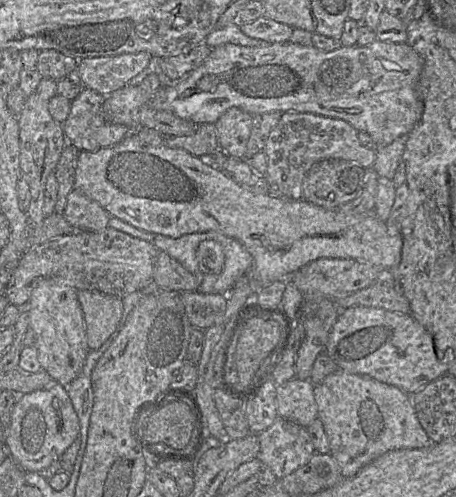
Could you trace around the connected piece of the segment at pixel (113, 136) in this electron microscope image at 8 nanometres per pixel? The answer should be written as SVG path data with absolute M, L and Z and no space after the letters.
M83 87L79 95L71 101L70 112L63 122L63 131L68 143L79 151L96 151L123 140L132 131L124 125L109 122L103 114L102 106L106 96Z

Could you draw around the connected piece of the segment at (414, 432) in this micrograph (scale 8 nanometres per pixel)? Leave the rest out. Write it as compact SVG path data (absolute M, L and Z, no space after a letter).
M338 370L314 387L318 418L321 420L330 446L330 454L340 467L343 479L355 476L363 467L384 453L399 449L420 449L432 443L421 426L411 396L395 386L379 382L369 376Z

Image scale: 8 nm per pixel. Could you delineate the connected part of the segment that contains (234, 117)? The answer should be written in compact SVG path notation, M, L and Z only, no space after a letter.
M231 107L215 122L219 149L227 155L245 158L253 116L240 108Z

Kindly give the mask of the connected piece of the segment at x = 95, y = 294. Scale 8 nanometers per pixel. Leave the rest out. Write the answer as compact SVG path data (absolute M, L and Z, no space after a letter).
M78 290L89 351L99 349L117 328L121 319L122 299L98 290Z

